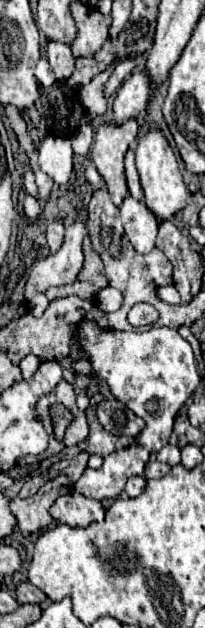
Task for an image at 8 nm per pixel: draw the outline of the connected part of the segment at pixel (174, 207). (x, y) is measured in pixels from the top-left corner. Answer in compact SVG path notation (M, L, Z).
M151 129L145 135L141 135L135 155L137 155L137 171L141 177L141 187L143 187L147 209L161 221L175 217L179 211L185 209L189 190L183 183L179 163L173 155L173 149L167 143L167 139L163 137L163 133L157 129Z

